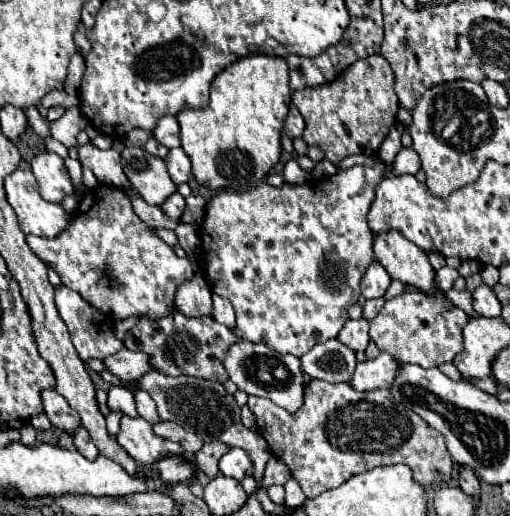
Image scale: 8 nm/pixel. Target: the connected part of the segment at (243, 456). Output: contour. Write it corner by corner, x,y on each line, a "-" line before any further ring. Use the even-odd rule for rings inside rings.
239,447
229,449
229,453
221,457
219,471
225,477
233,477
237,481
243,481
247,475
253,473
253,459
245,449
239,449

